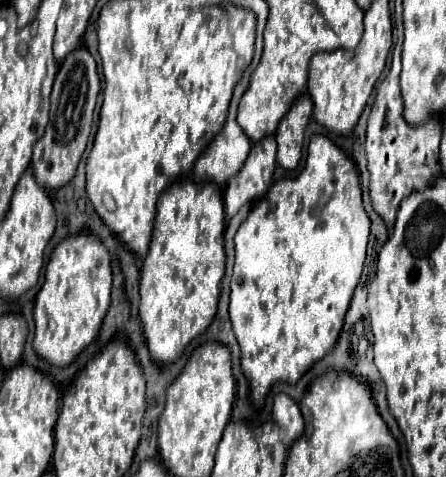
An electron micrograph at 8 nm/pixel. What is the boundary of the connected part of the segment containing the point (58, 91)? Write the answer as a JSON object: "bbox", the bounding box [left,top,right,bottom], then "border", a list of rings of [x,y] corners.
{"bbox":[31,46,99,190],"border":[[[81,46],[73,50],[69,56],[65,56],[65,60],[59,64],[55,86],[51,92],[49,124],[45,128],[45,134],[33,146],[31,168],[41,186],[53,190],[65,186],[73,178],[77,164],[83,156],[83,150],[87,146],[97,96],[99,96],[97,66],[87,48]]]}

